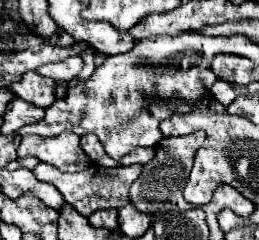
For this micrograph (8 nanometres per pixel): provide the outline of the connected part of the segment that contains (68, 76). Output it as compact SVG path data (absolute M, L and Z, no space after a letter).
M71 56L69 60L63 60L63 62L57 62L57 64L45 64L45 66L37 68L37 72L41 76L53 78L53 80L71 82L71 80L77 78L77 74L79 74L81 68L83 68L83 60L79 56Z

